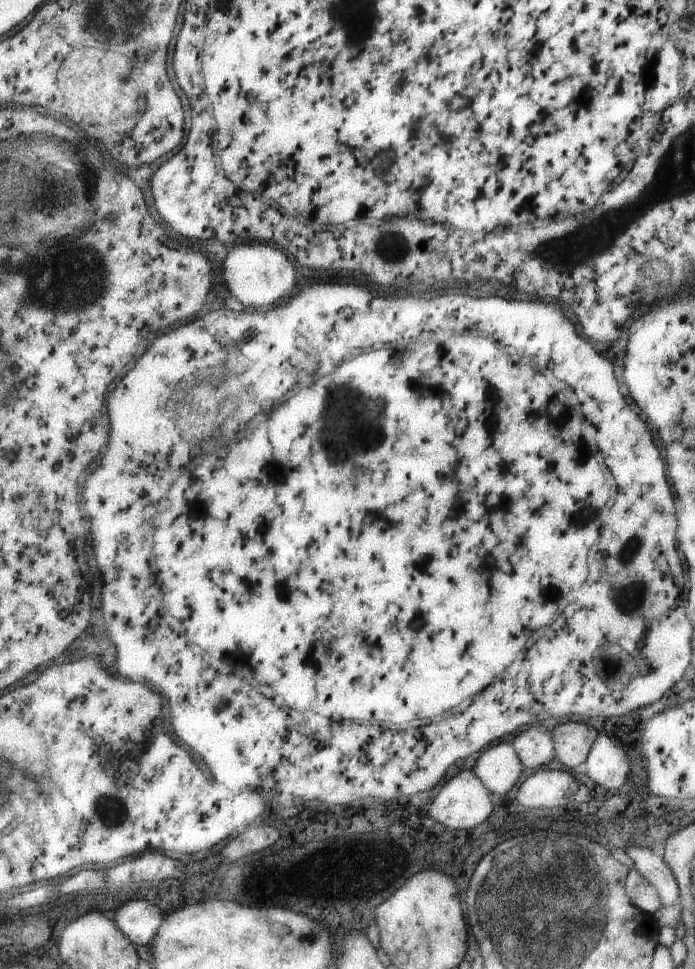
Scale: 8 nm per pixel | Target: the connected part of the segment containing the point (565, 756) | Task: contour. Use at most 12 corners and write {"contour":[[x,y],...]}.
{"contour":[[586,724],[557,726],[558,759],[578,768],[598,732]]}

